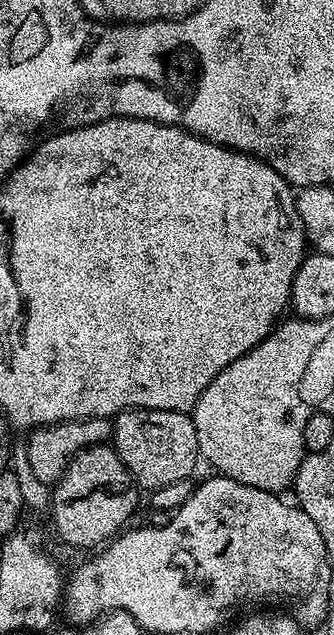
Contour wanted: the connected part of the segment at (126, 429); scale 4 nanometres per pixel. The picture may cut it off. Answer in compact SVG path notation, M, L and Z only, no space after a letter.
M133 409L121 411L112 425L111 442L126 469L137 480L163 485L174 479L187 479L196 467L200 446L191 414L182 411Z

